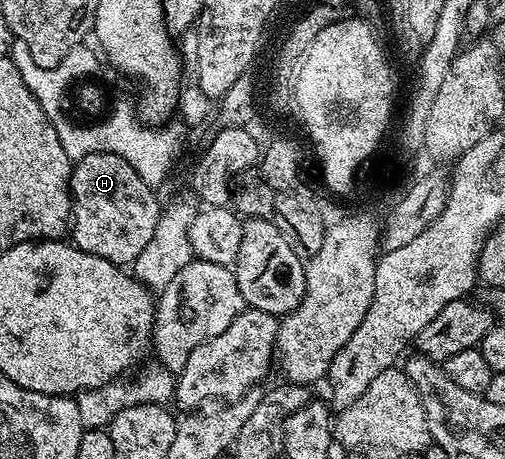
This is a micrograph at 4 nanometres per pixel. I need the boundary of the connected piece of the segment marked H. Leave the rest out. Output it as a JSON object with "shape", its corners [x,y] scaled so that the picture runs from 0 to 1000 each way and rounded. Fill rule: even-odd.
{"shape":[[[182,333],[174,342],[152,349],[139,377],[139,429],[143,436],[143,527],[166,551],[182,551],[190,560],[206,560],[206,569],[222,569],[236,577],[257,577],[277,551],[285,551],[285,534],[301,525],[301,508],[309,508],[313,477],[325,451],[309,427],[307,410],[291,403],[285,386],[246,351],[246,342],[230,342],[230,333]]]}

